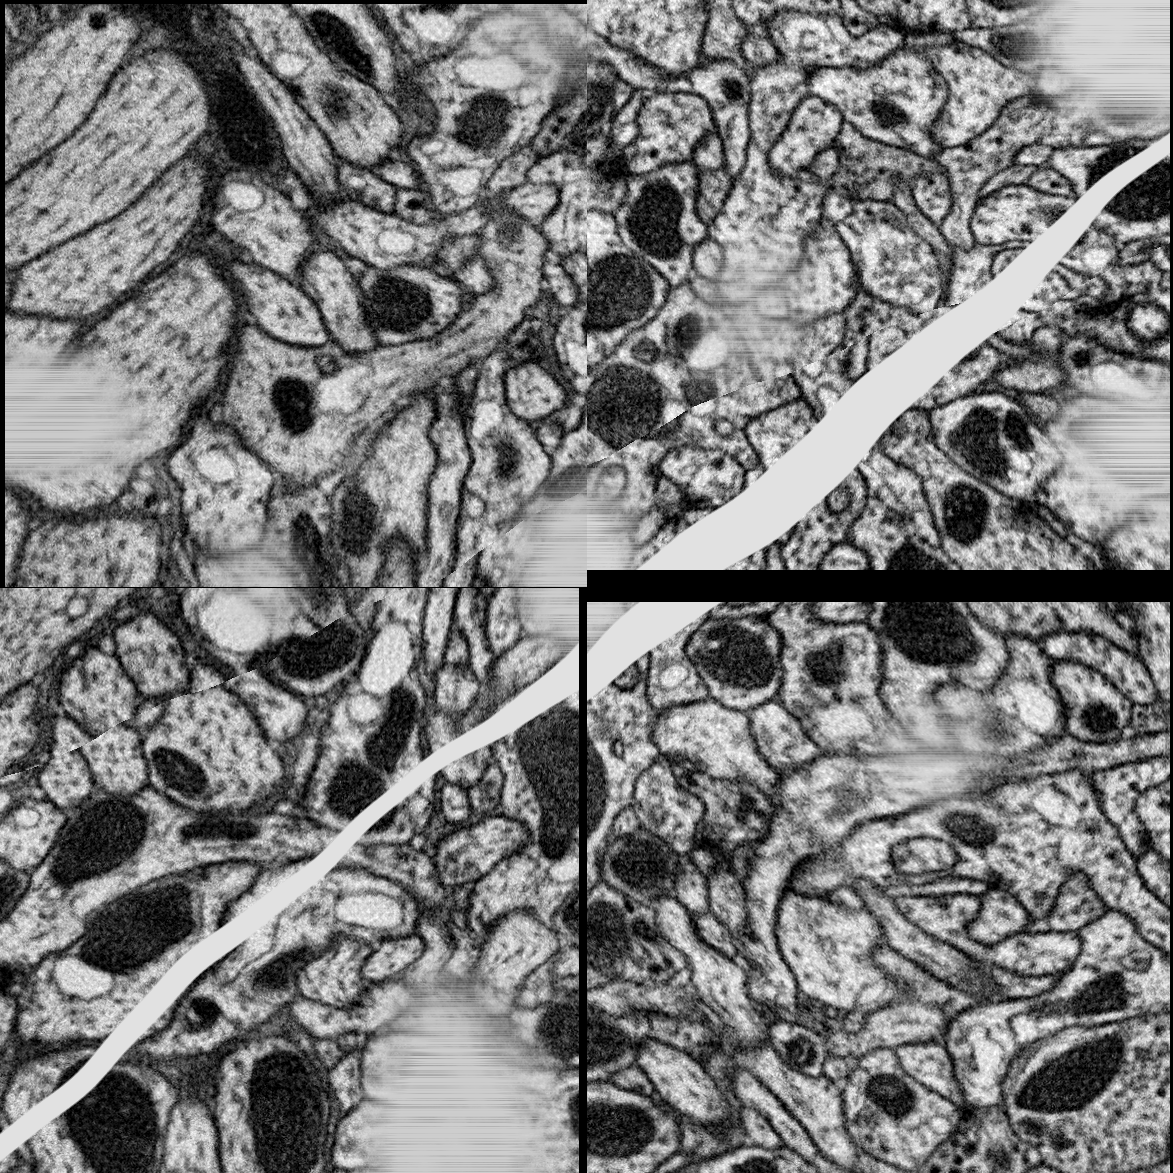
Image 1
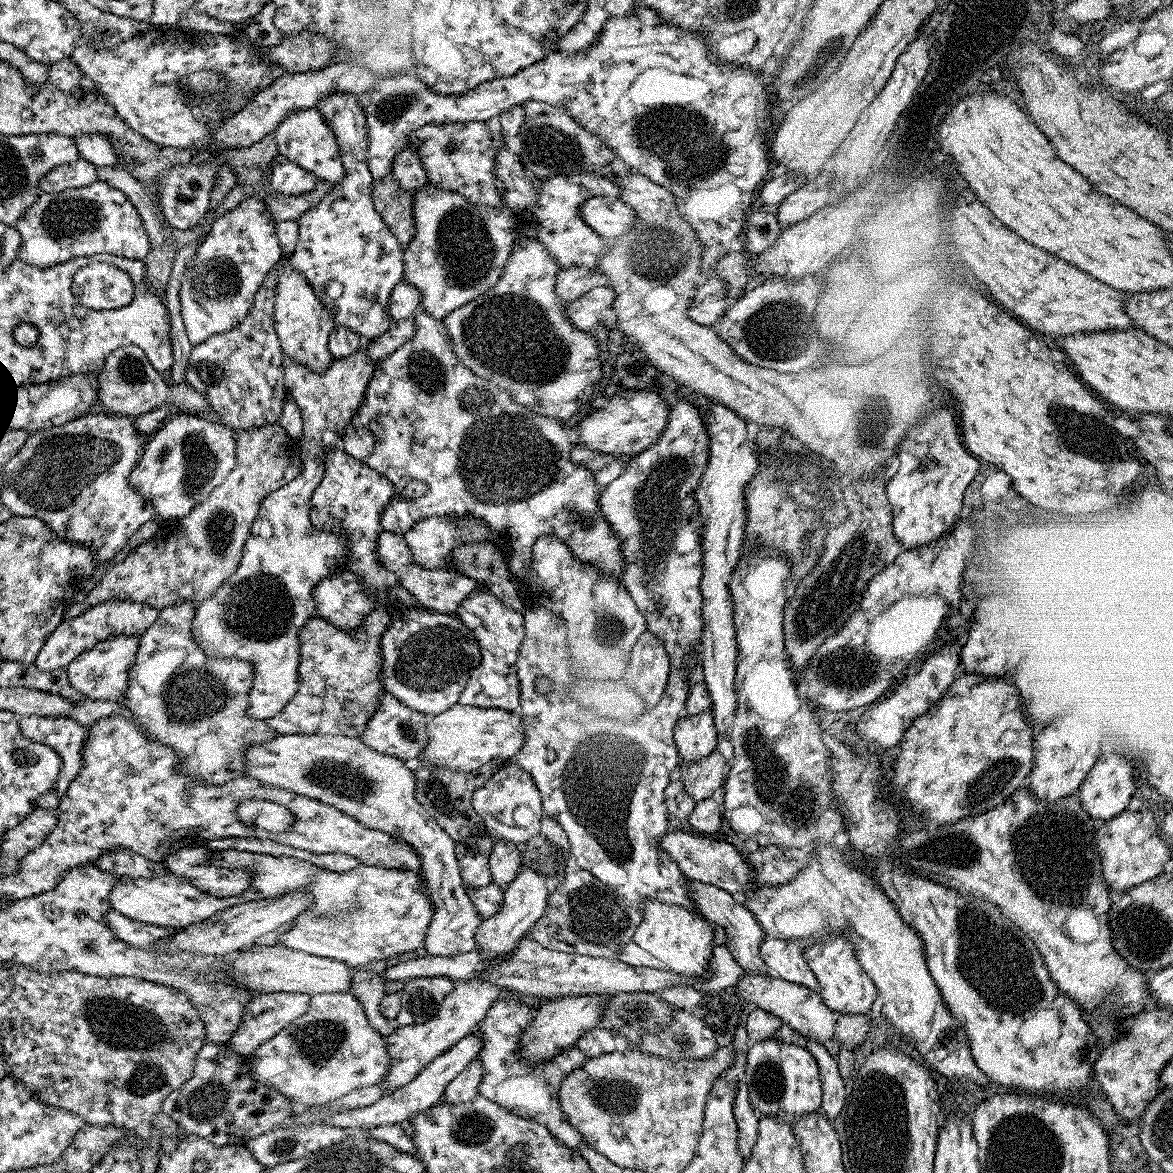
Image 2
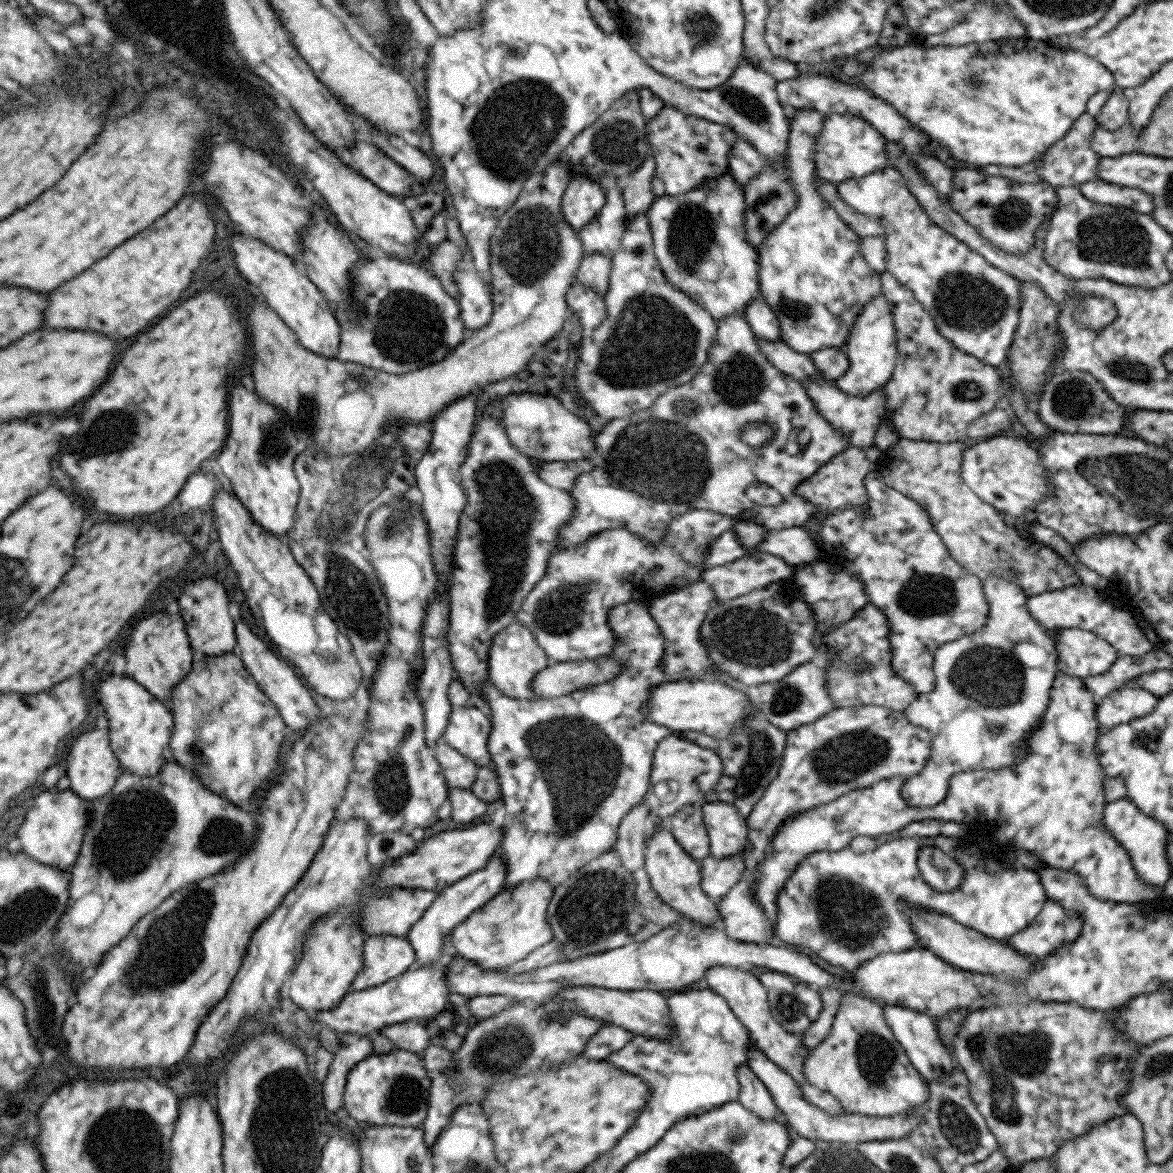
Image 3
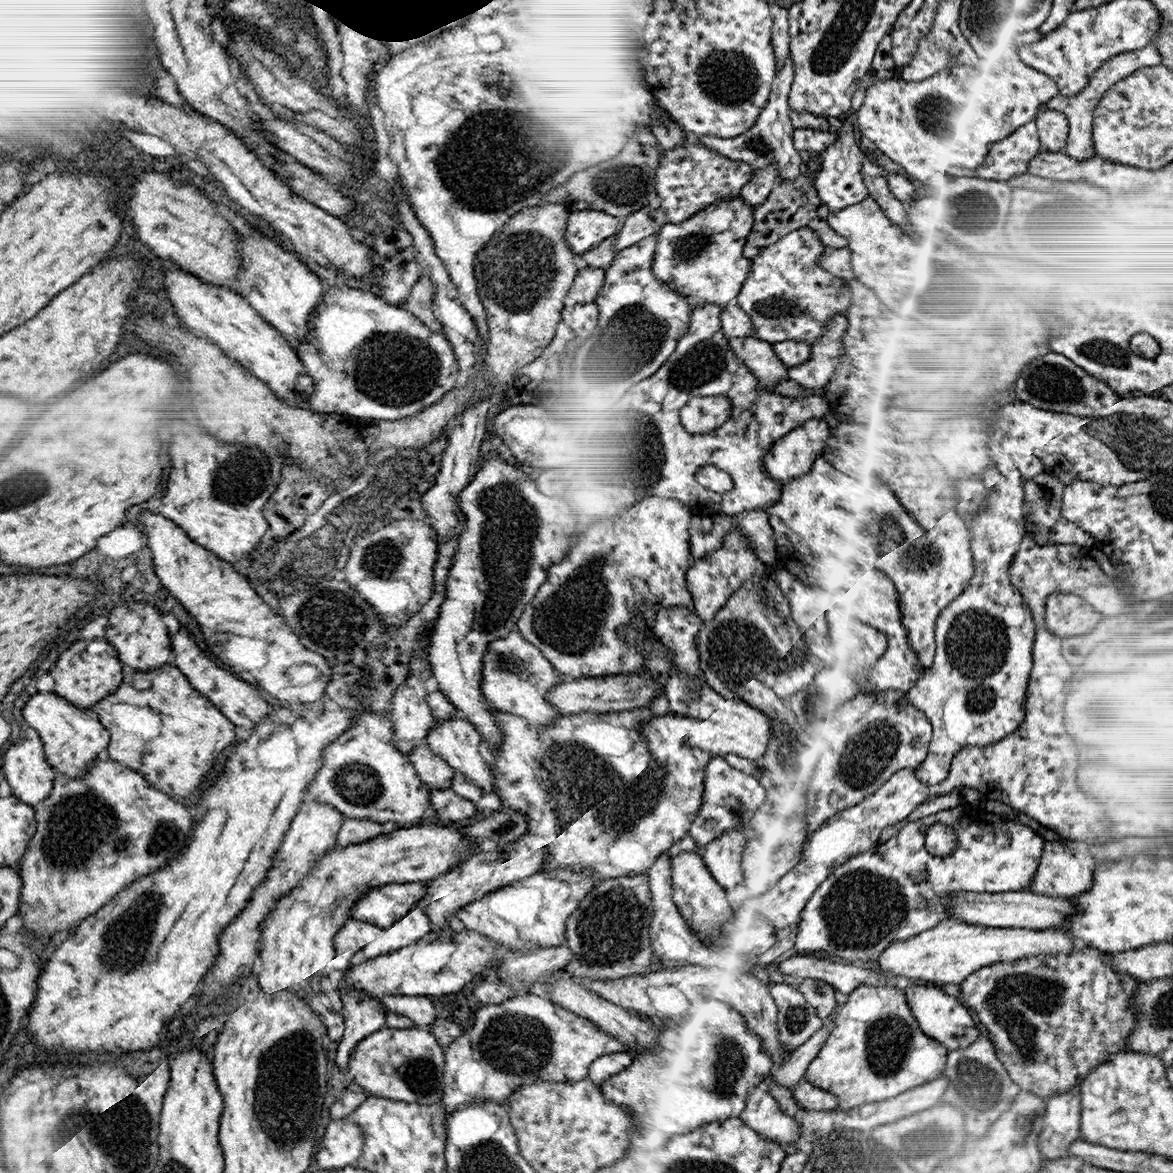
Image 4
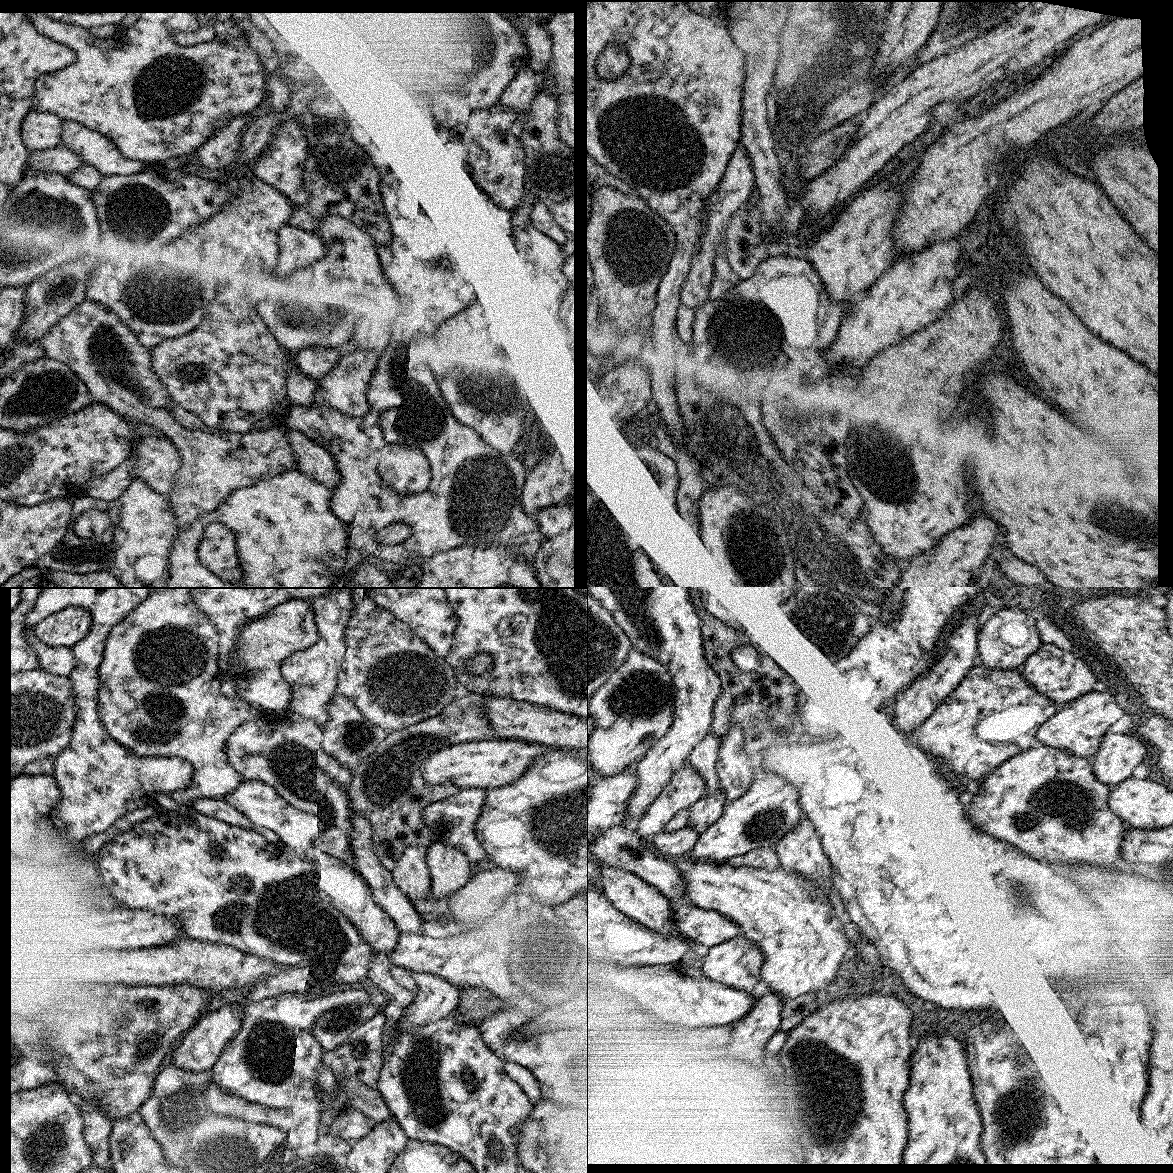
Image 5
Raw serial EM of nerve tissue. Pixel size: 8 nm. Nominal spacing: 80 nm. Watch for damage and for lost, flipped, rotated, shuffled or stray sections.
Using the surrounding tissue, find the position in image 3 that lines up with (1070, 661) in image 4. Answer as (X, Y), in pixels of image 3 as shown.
(1102, 699)

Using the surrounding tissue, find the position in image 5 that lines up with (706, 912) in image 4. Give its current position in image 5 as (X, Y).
(458, 926)

